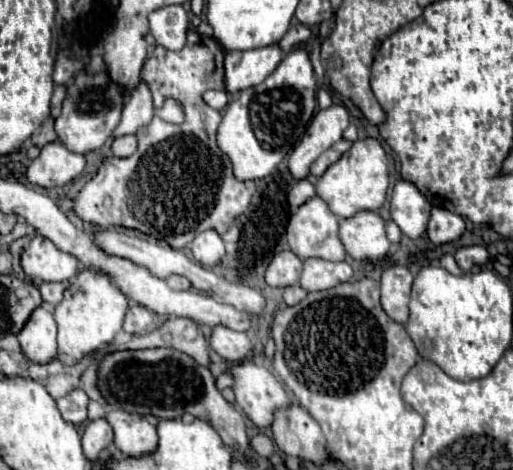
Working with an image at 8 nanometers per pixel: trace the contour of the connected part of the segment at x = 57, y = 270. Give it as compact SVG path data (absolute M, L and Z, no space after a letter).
M37 234L21 254L25 274L41 282L67 282L77 274L77 260L53 246L51 240Z

